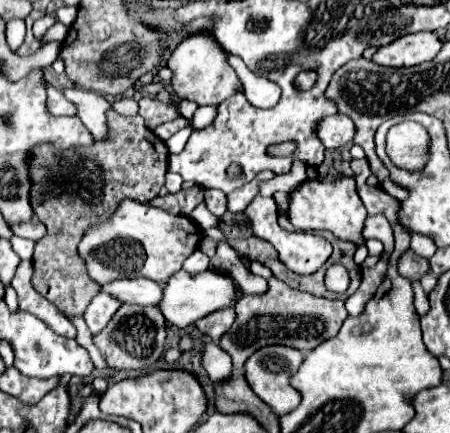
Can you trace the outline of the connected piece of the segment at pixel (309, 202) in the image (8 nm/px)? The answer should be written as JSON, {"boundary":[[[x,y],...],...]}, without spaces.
{"boundary":[[[316,175],[314,179],[308,179],[300,183],[290,193],[290,207],[288,207],[288,219],[298,231],[330,231],[338,239],[356,243],[356,247],[364,245],[366,239],[362,237],[362,227],[366,219],[366,207],[358,195],[354,177],[346,175]]]}

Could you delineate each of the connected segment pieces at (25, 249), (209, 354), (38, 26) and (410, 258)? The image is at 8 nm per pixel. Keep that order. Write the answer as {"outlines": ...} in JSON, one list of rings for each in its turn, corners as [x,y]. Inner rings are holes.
{"outlines":[[[[10,237],[10,243],[12,243],[12,249],[16,251],[16,255],[20,255],[20,257],[30,257],[34,251],[34,241],[30,241],[30,239]]],[[[208,343],[204,349],[204,359],[202,359],[204,369],[208,371],[212,381],[224,381],[232,379],[234,369],[232,369],[232,359],[226,351],[222,351],[216,343]]],[[[44,15],[44,17],[40,17],[40,19],[34,23],[32,31],[34,31],[34,35],[36,35],[36,37],[40,37],[40,35],[42,35],[46,29],[50,29],[54,23],[56,23],[56,19],[54,19],[54,17]]],[[[408,249],[408,251],[400,257],[400,261],[398,261],[398,271],[400,271],[400,275],[404,275],[404,277],[410,279],[410,281],[418,281],[418,279],[422,279],[422,275],[426,275],[426,273],[430,271],[430,267],[428,267],[428,261],[426,261],[426,259],[414,255],[414,253]]]]}

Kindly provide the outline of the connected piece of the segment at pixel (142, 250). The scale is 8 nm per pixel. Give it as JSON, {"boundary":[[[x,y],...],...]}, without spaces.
{"boundary":[[[124,199],[120,207],[112,213],[106,223],[92,225],[78,243],[78,255],[86,261],[88,275],[104,285],[114,279],[144,277],[156,283],[166,283],[166,279],[182,269],[188,255],[194,253],[202,239],[202,229],[184,215],[170,215],[152,207],[150,203],[136,203],[134,199]]]}

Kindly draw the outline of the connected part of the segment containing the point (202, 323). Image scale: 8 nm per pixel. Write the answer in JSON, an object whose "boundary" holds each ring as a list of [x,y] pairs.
{"boundary":[[[226,307],[224,311],[214,311],[212,315],[206,315],[204,319],[196,321],[194,325],[204,335],[212,337],[212,341],[218,341],[230,329],[230,325],[234,323],[234,317],[236,317],[234,309],[232,307]]]}

